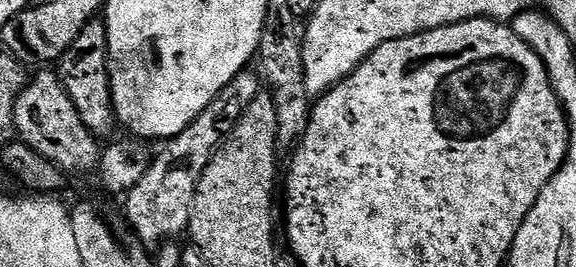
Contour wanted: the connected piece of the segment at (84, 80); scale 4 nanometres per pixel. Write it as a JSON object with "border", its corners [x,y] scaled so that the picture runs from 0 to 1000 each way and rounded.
{"border":[[[168,67],[142,97],[142,127],[128,142],[122,187],[115,187],[115,202],[102,217],[101,281],[115,352],[122,352],[122,375],[128,382],[128,404],[135,412],[135,434],[142,442],[149,487],[161,494],[168,517],[200,513],[205,494],[205,453],[194,393],[188,258],[188,97],[179,71]]]}

